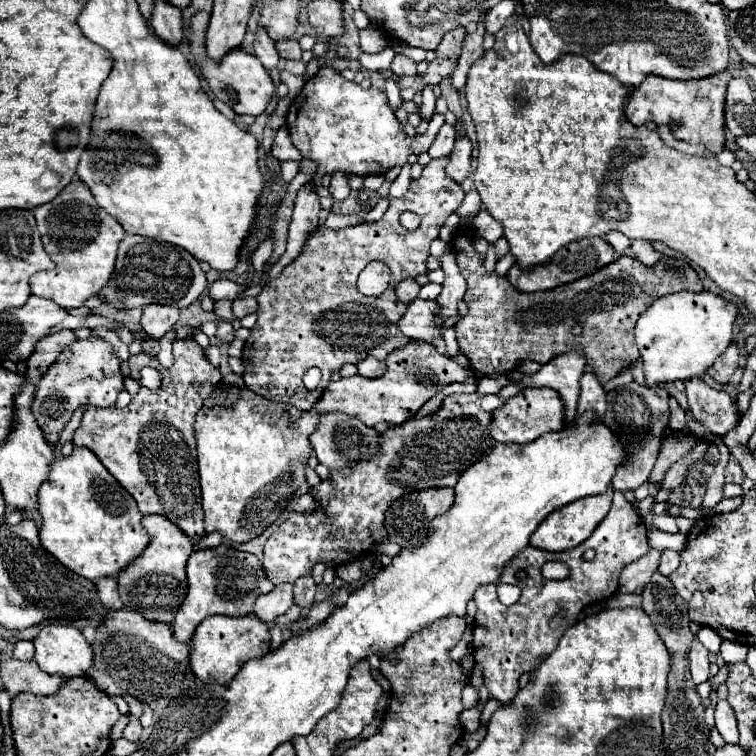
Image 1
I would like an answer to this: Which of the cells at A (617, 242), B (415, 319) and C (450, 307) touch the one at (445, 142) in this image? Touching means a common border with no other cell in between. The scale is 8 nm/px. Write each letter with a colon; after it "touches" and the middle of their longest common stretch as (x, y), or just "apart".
A: apart
B: apart
C: apart

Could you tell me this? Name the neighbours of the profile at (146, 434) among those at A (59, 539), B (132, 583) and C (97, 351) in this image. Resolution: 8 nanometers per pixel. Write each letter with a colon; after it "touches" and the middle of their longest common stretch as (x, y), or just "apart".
A: touches (113, 476)
B: touches (174, 524)
C: touches (100, 407)

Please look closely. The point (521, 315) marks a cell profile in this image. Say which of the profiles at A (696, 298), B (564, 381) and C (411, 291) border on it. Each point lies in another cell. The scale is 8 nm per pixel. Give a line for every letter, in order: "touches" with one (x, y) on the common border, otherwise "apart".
A: touches (649, 306)
B: touches (566, 352)
C: apart

